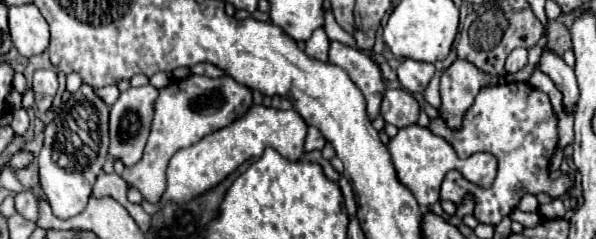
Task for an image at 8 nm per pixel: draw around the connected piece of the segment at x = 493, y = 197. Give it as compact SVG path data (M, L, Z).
M508 81L484 87L476 95L472 107L466 111L460 129L450 129L440 115L430 121L428 129L434 135L444 137L456 149L458 157L470 157L474 153L490 153L496 157L498 173L490 187L478 187L466 181L458 169L452 169L446 173L440 189L440 199L450 199L456 205L460 205L466 193L472 193L476 199L474 217L480 223L500 223L504 215L512 213L524 193L544 191L550 197L562 197L572 185L570 181L550 181L548 177L548 165L558 141L556 117L552 113L548 95L528 83Z

